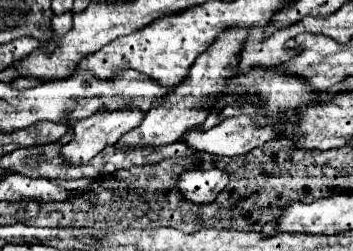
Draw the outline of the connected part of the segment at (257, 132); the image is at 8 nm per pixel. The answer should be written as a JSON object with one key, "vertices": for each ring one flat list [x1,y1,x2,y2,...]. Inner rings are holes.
{"vertices":[[226,118,210,130,192,128,184,134,182,142,192,150,220,154,220,156,238,156,246,154,252,148,262,146,264,142,276,136,274,126,252,126,252,118]]}

